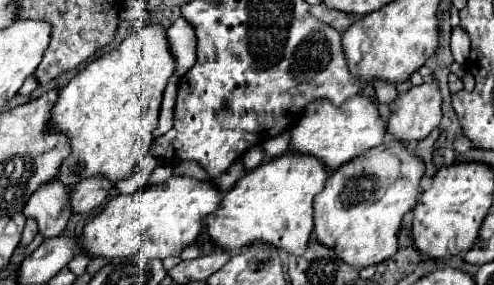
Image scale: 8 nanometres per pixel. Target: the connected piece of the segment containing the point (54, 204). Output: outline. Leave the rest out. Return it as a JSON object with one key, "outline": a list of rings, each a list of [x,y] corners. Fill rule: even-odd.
{"outline":[[[53,179],[49,187],[35,191],[29,203],[25,205],[23,215],[37,221],[39,233],[43,235],[43,239],[57,237],[67,227],[67,221],[71,217],[69,191],[71,187],[61,187],[61,183]]]}

